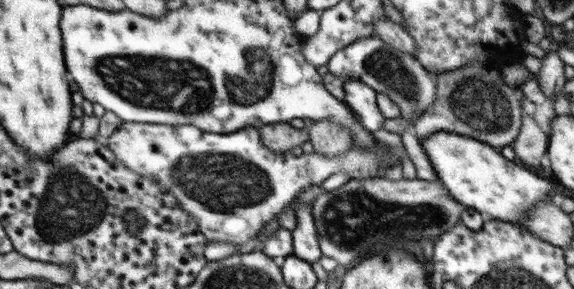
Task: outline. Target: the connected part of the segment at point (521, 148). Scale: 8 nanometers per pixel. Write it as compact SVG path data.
M525 114L516 140L511 145L522 163L530 166L541 166L542 157L547 154L549 136L538 126L538 123Z

